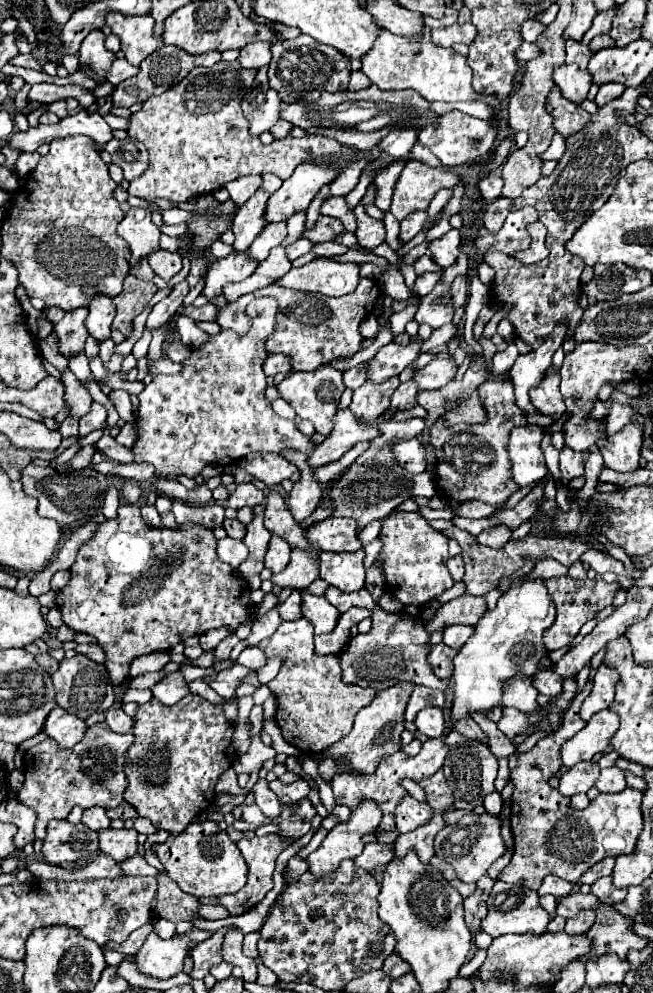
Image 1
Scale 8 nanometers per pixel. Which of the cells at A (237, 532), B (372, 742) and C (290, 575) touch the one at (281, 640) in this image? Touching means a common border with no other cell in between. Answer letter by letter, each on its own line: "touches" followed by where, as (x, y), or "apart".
A: apart
B: touches (352, 724)
C: apart

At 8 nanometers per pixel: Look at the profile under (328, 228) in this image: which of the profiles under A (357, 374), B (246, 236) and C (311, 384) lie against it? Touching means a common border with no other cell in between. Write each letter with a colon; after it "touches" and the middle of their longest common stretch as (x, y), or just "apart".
A: apart
B: apart
C: apart

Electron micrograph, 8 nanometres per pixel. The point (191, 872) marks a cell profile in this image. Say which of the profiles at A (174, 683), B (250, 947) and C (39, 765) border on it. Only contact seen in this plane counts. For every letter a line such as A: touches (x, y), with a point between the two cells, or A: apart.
A: apart
B: apart
C: apart

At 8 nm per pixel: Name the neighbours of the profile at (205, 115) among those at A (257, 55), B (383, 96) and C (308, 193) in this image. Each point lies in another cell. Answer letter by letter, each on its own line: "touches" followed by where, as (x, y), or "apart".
A: touches (246, 67)
B: touches (334, 139)
C: touches (304, 162)

